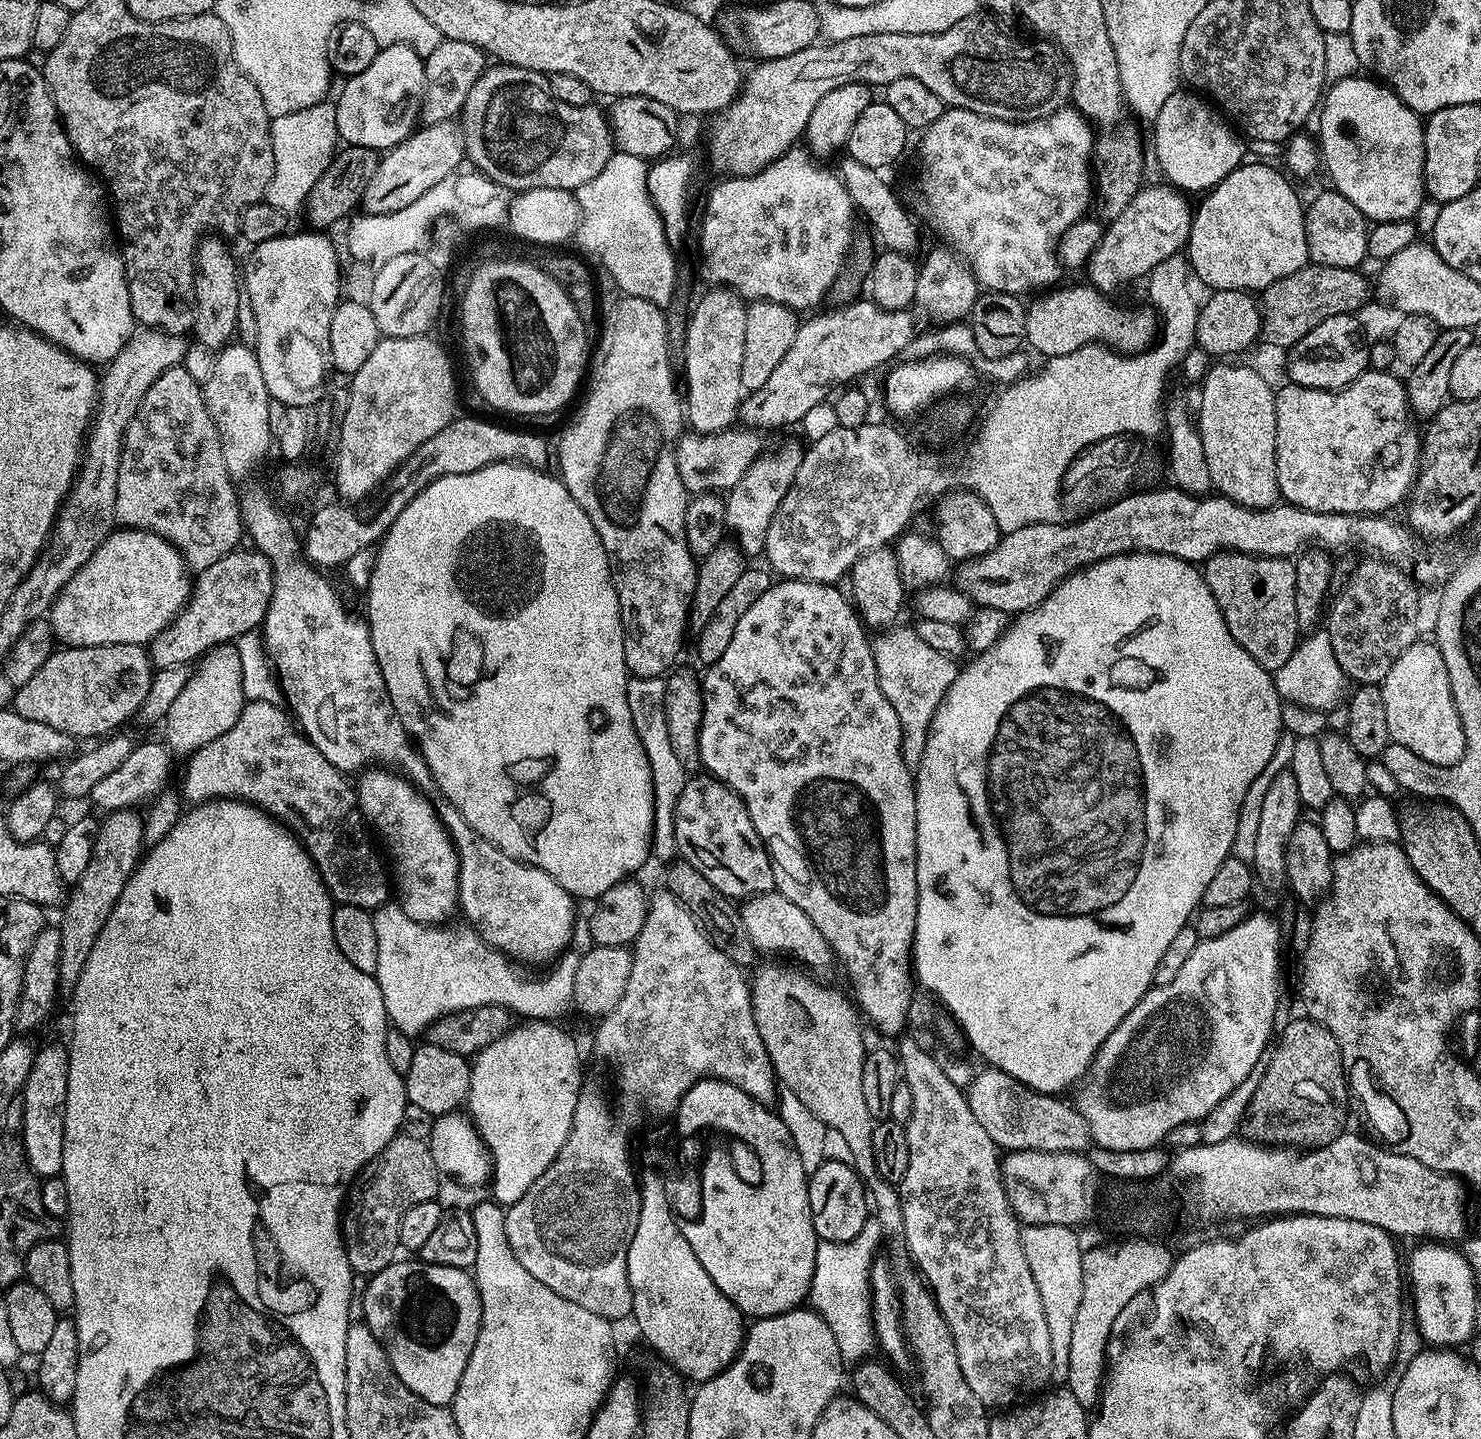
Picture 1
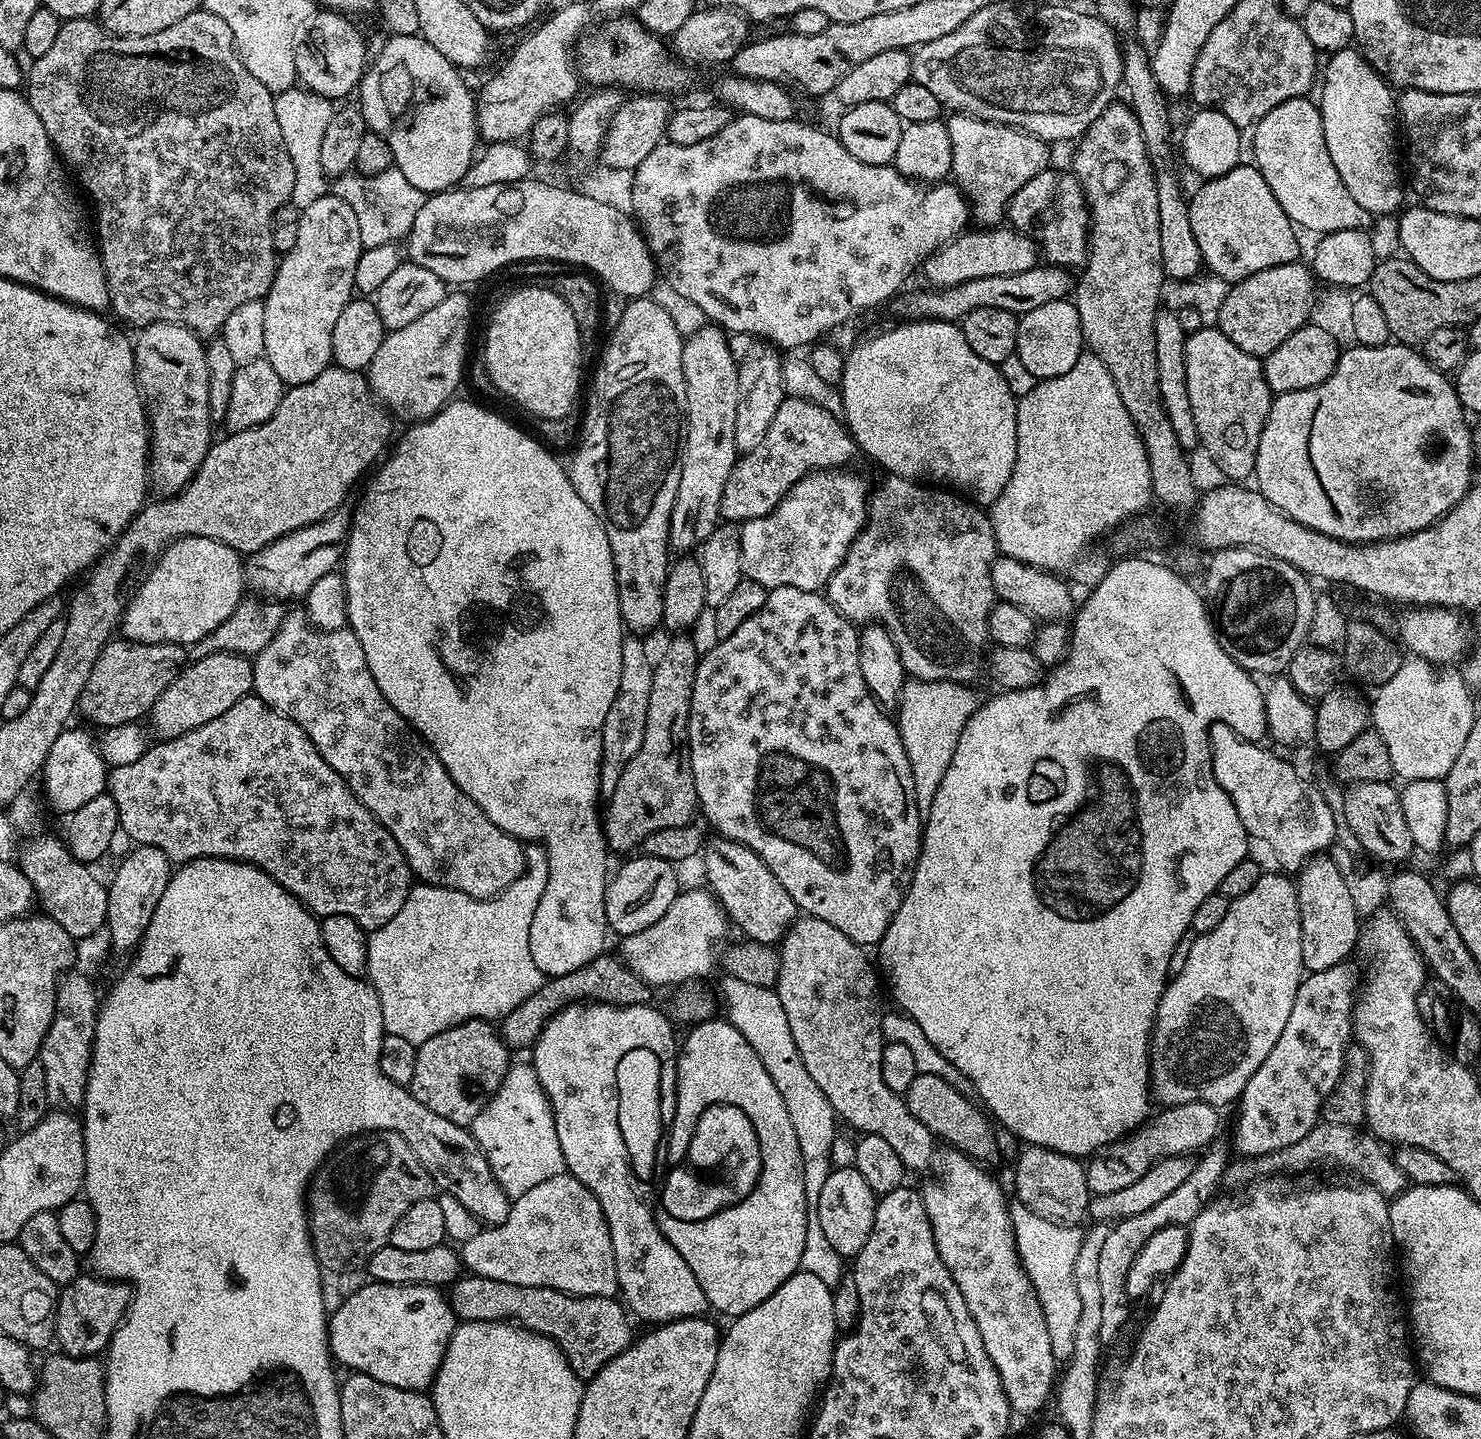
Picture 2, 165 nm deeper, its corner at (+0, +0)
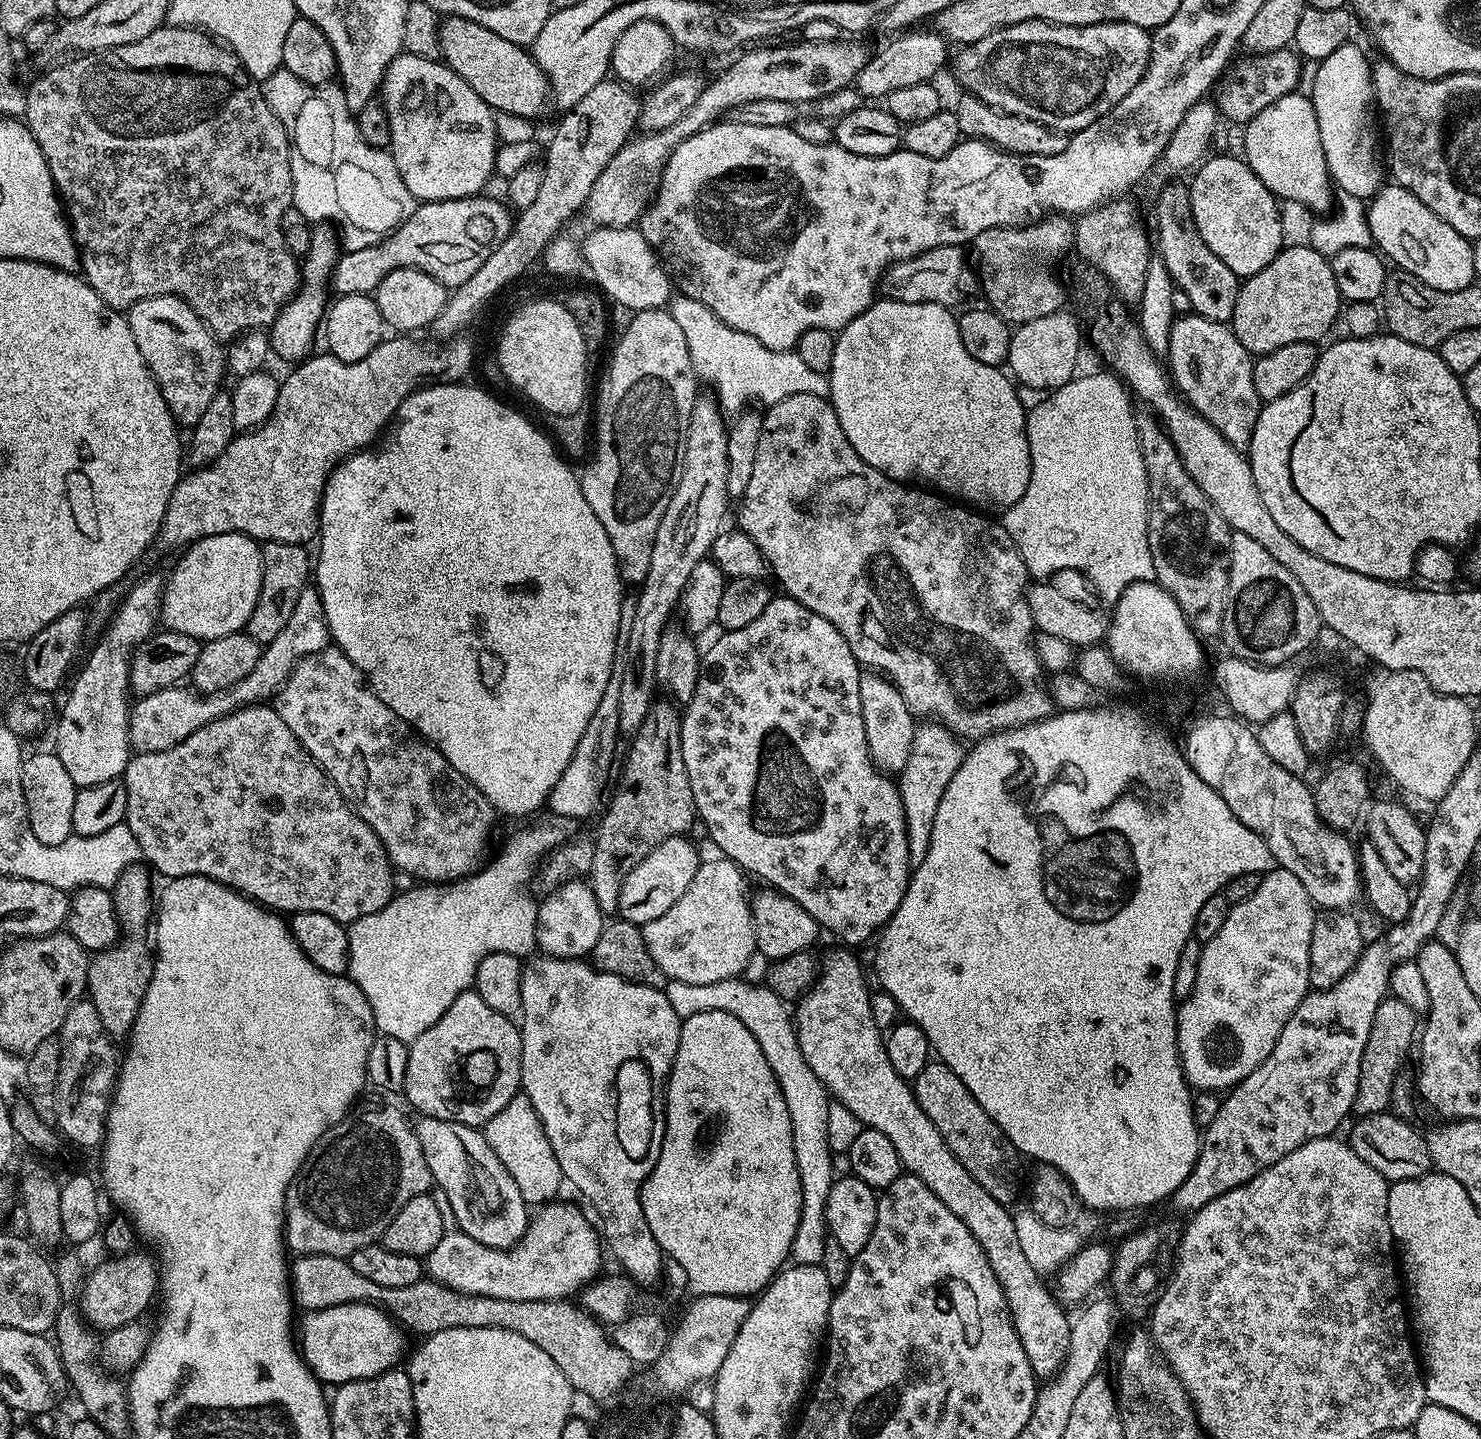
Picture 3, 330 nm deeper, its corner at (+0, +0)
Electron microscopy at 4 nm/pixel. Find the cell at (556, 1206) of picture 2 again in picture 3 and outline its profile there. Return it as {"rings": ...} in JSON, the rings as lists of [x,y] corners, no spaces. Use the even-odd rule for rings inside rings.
{"rings":[[[549,1202],[539,1209],[540,1212],[531,1217],[528,1221],[528,1228],[524,1231],[524,1237],[516,1243],[514,1248],[502,1249],[491,1248],[490,1246],[482,1246],[482,1242],[474,1242],[474,1238],[470,1238],[470,1234],[459,1230],[445,1231],[444,1237],[438,1242],[438,1246],[434,1246],[434,1250],[430,1250],[430,1254],[426,1257],[426,1272],[431,1279],[444,1284],[447,1288],[453,1288],[459,1292],[466,1294],[478,1294],[479,1296],[489,1296],[490,1298],[510,1298],[511,1300],[563,1300],[571,1297],[571,1292],[583,1289],[589,1282],[597,1279],[600,1268],[600,1248],[602,1252],[602,1236],[598,1231],[597,1225],[587,1220],[578,1209],[572,1204],[560,1204],[561,1202]]]}

